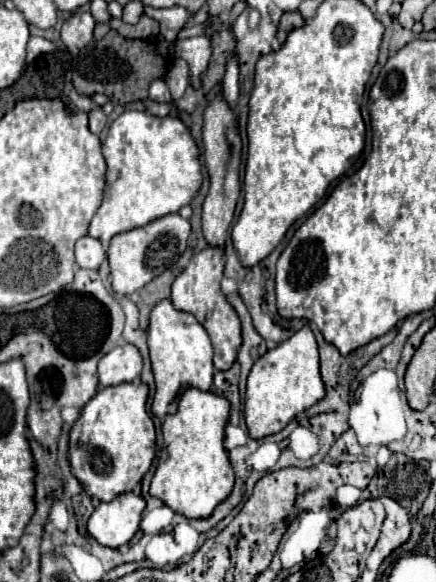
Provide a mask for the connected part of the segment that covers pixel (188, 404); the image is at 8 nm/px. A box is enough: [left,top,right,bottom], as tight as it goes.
[150,388,234,518]

